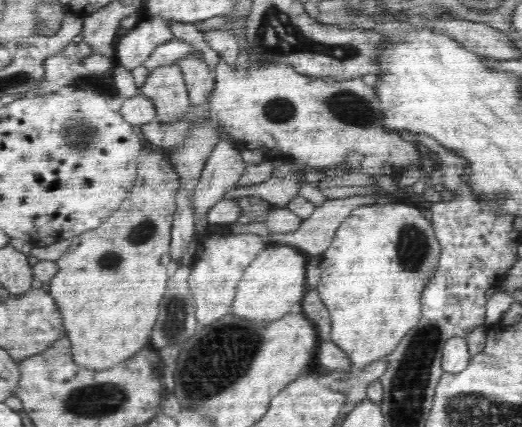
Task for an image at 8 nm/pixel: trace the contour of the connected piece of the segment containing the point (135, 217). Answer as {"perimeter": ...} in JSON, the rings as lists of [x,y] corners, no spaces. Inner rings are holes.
{"perimeter":[[[160,149],[141,150],[133,188],[121,207],[101,226],[71,238],[71,246],[57,260],[58,272],[46,285],[61,310],[62,325],[70,340],[73,361],[87,370],[107,370],[150,345],[160,300],[169,282],[172,222],[180,178]]]}

